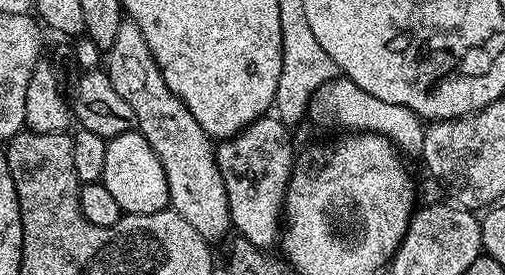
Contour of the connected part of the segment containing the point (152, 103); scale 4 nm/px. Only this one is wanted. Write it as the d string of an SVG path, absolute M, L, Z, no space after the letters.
M131 20L120 23L118 36L114 39L112 47L106 52L106 73L110 84L114 84L114 92L118 92L118 96L122 96L122 100L126 100L126 104L130 104L136 121L135 129L139 130L140 135L148 141L150 148L154 148L158 160L162 160L171 209L176 210L178 216L182 216L182 220L190 220L190 224L194 224L196 231L209 240L222 237L227 230L231 231L233 225L226 200L226 184L222 184L222 174L216 163L216 146L213 139L209 138L207 132L202 128L202 124L198 124L198 120L194 120L190 108L186 108L186 104L182 104L182 100L178 100L178 96L174 96L174 92L170 92L166 80L146 44L146 38L142 36L142 30Z

